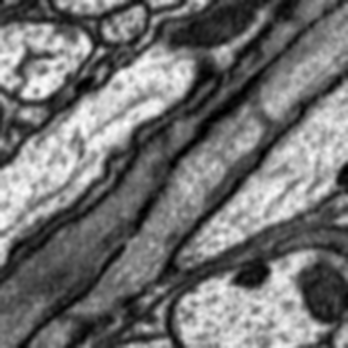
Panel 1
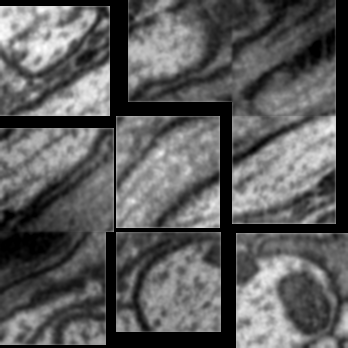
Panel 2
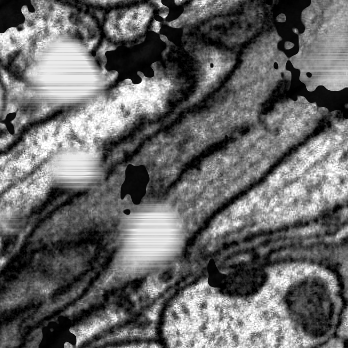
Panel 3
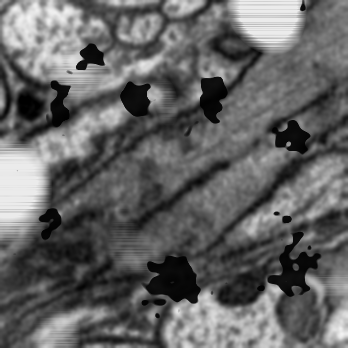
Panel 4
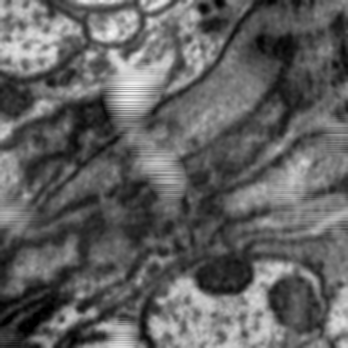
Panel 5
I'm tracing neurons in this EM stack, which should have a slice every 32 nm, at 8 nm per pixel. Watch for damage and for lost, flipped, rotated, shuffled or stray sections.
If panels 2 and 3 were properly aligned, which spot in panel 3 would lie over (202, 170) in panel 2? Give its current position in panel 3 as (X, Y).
(218, 194)

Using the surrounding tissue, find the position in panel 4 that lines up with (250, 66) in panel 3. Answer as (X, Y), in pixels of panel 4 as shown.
(254, 83)

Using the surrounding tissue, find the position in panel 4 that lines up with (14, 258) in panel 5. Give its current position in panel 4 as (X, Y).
(26, 251)

